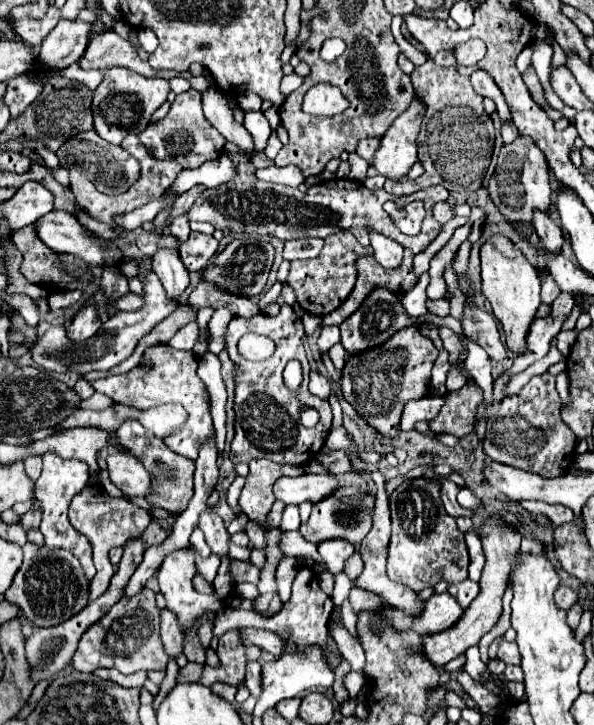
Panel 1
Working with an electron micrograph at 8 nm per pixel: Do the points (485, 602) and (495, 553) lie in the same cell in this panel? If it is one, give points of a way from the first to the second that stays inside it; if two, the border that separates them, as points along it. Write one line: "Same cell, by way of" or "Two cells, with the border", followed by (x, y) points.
Same cell, by way of (492, 578)

